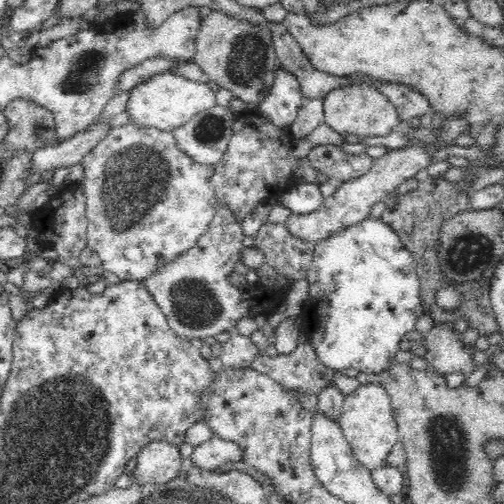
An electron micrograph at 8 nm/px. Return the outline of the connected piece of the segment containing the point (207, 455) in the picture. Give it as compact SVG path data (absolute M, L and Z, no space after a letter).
M215 435L210 440L196 445L190 458L194 466L213 472L214 468L228 462L243 462L246 458L246 449L236 442Z

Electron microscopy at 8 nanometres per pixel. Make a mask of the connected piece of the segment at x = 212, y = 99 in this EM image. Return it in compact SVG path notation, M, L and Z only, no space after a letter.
M163 73L152 76L143 84L130 90L130 98L126 104L126 111L134 124L145 125L173 132L174 129L184 126L194 116L202 112L212 111L218 105L216 87L210 82L194 82L184 76Z

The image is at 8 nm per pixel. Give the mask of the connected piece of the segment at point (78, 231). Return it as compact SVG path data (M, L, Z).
M80 184L71 185L57 193L40 210L31 214L32 229L30 237L33 247L44 248L47 253L56 256L65 265L76 267L79 256L87 247L87 216L85 215L85 197Z

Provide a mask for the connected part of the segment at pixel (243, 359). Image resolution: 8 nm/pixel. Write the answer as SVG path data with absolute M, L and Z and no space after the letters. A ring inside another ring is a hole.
M234 334L223 344L219 356L224 367L246 369L259 355L260 347L256 346L249 336Z

